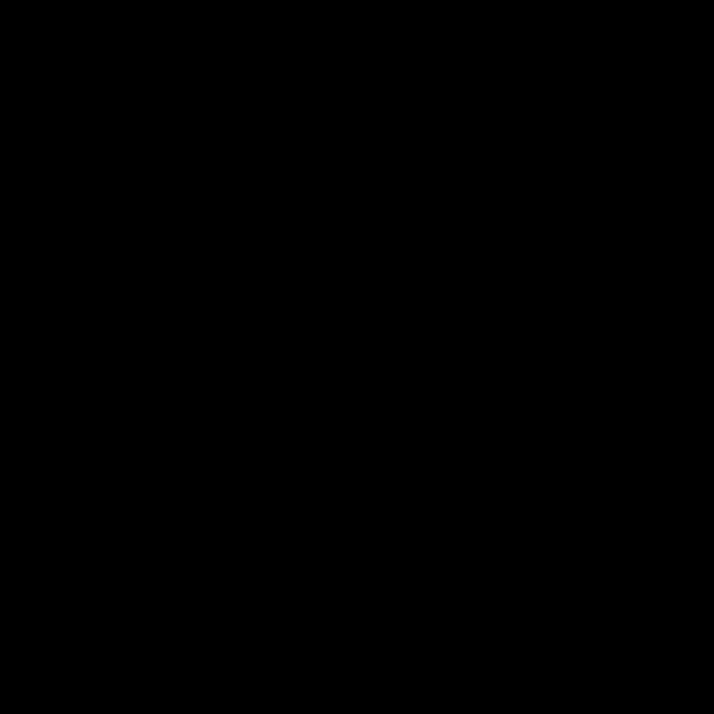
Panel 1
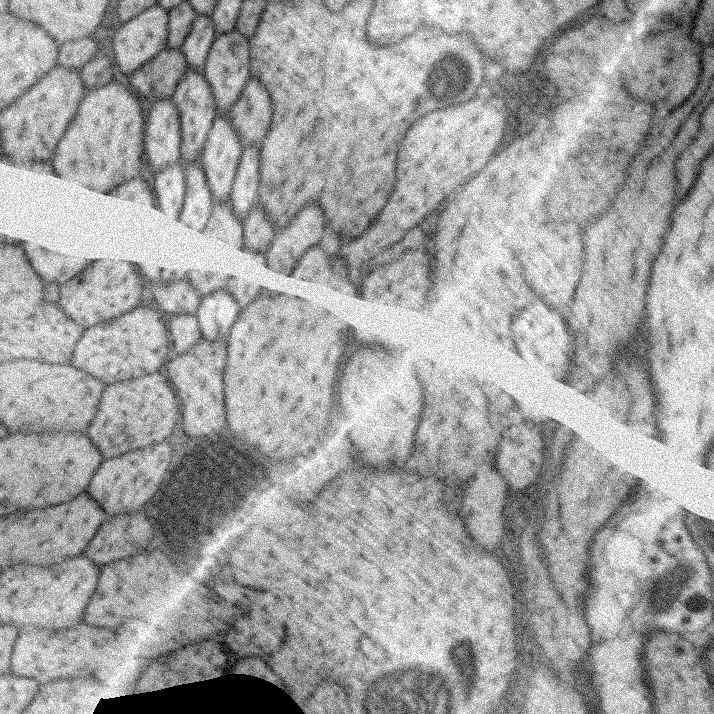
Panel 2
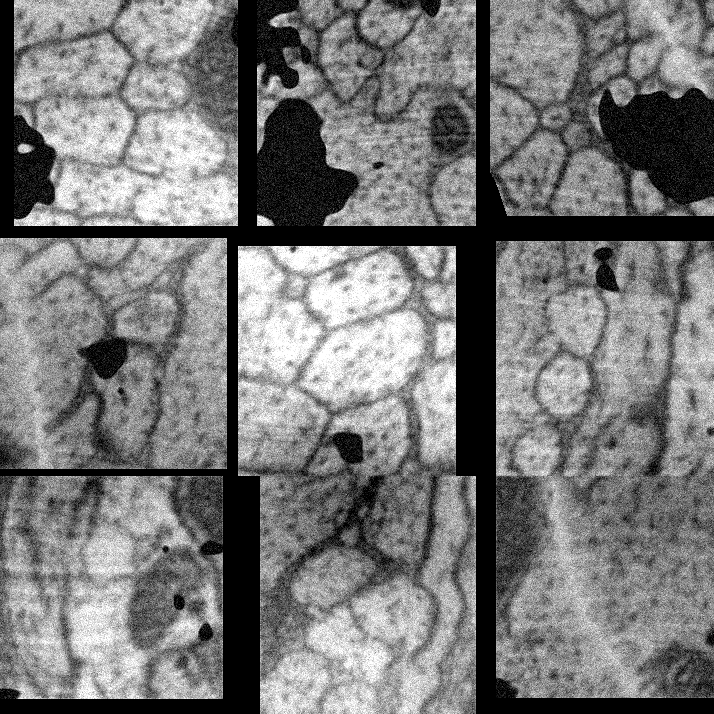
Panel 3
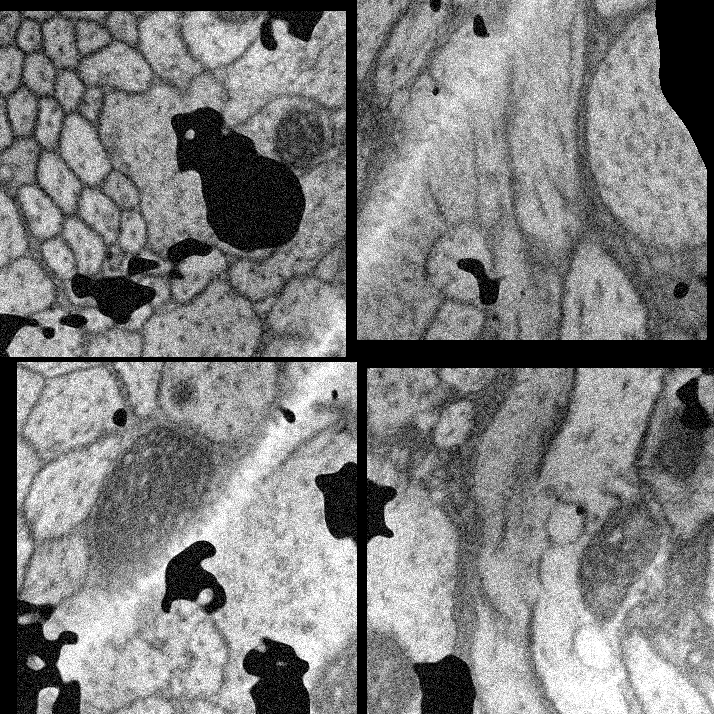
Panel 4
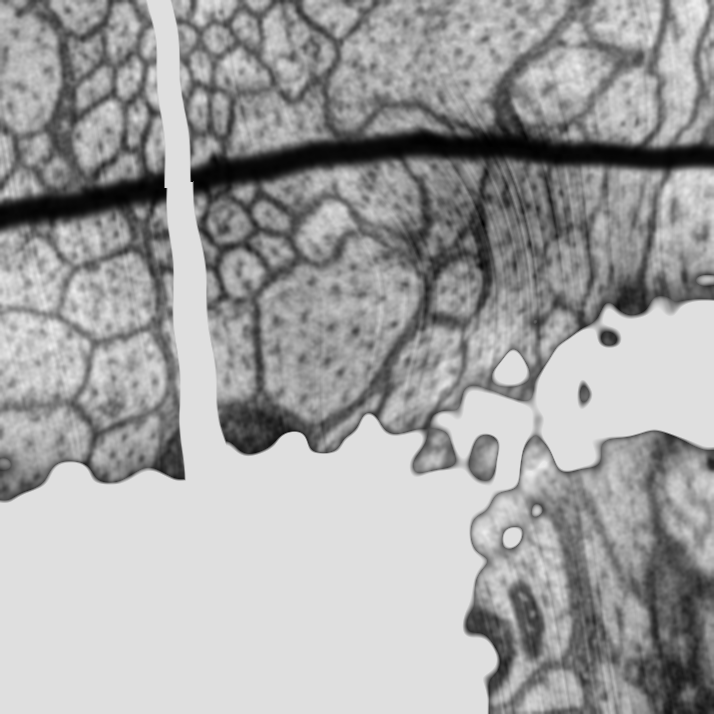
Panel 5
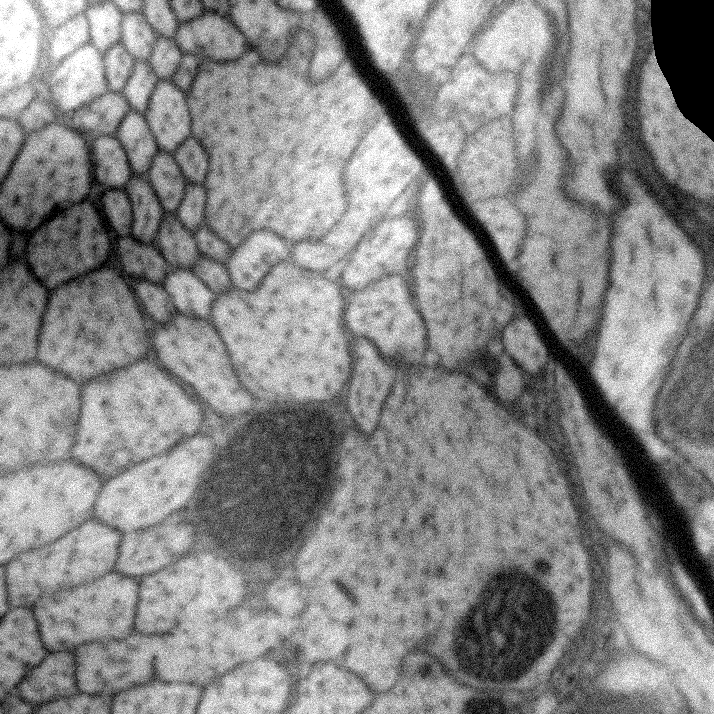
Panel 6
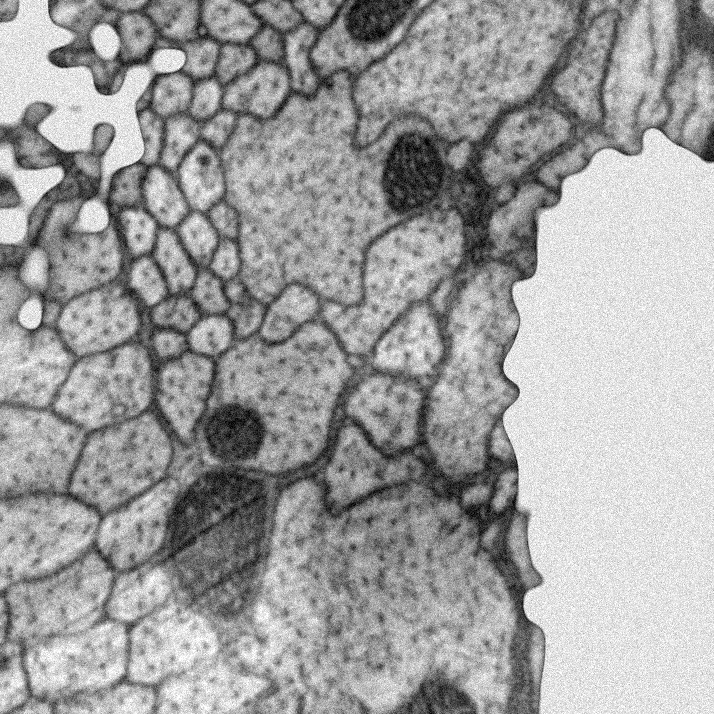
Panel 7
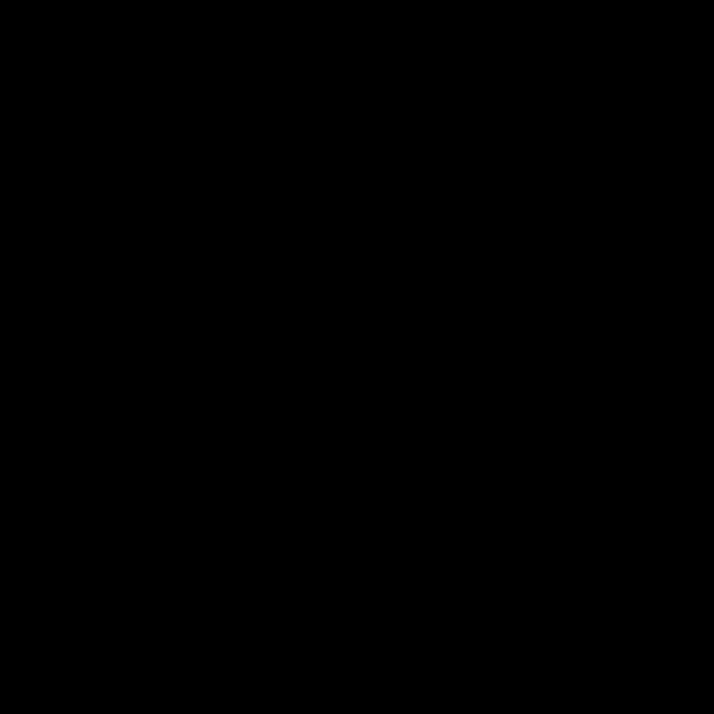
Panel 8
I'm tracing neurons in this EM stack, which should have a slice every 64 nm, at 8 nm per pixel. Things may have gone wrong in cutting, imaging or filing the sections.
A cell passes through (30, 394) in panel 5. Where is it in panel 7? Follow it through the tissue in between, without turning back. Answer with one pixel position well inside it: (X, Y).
(7, 450)

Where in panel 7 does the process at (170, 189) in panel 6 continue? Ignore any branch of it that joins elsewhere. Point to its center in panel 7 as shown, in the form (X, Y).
(199, 239)

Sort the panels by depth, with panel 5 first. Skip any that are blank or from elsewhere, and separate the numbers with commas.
5, 2, 3, 6, 4, 7

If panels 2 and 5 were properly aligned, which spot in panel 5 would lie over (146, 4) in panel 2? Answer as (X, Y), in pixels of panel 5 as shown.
(97, 89)

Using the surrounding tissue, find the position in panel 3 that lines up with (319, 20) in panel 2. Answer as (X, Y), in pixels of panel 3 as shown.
(332, 115)

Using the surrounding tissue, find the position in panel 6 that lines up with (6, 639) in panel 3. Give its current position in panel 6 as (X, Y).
(592, 528)

